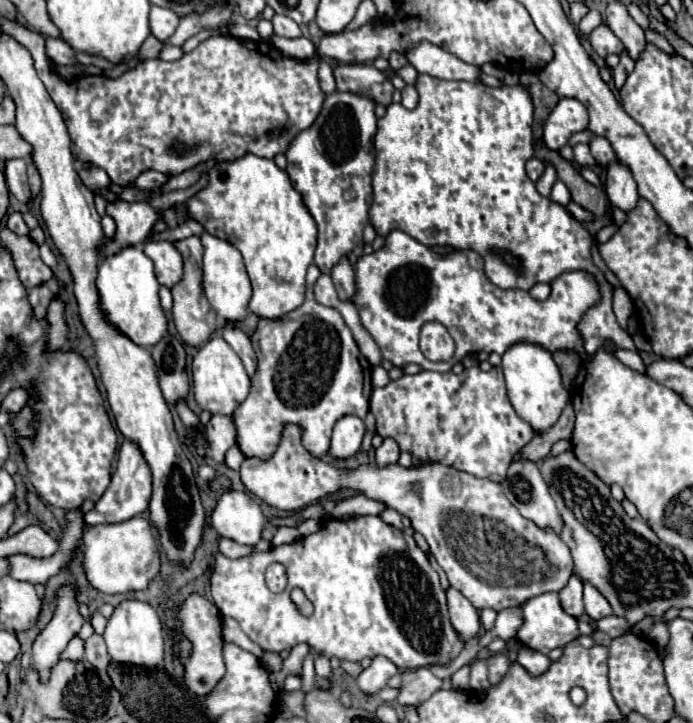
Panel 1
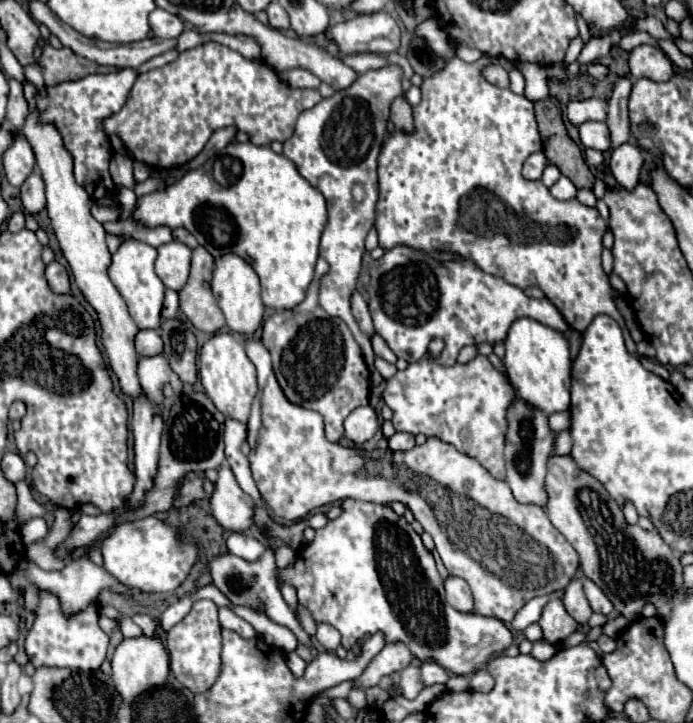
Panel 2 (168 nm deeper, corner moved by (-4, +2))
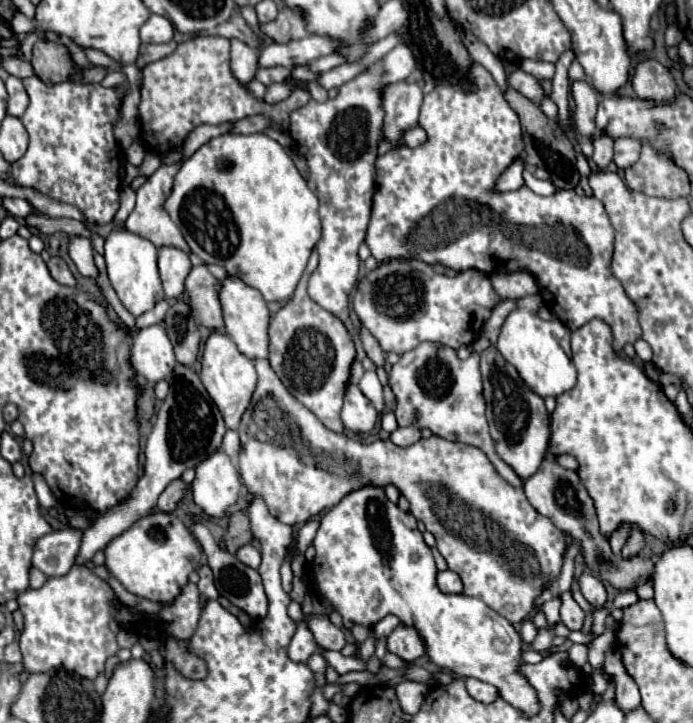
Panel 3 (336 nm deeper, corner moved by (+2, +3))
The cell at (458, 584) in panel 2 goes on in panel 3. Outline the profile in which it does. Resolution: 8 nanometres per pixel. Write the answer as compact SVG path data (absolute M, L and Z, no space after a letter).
M446 569L446 571L438 573L438 589L442 593L456 593L456 595L460 595L462 593L462 581L460 581L460 577L454 571Z

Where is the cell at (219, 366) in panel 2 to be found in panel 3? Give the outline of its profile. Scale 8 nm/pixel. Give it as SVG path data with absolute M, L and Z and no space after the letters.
M220 331L210 333L206 345L204 345L204 353L202 353L202 371L200 371L200 379L208 391L208 395L212 397L212 401L216 403L216 407L220 409L226 427L228 429L236 429L240 423L242 413L246 411L250 397L254 393L256 387L256 371L254 371L254 363L250 359L246 359L246 355L242 355L236 347L236 343Z

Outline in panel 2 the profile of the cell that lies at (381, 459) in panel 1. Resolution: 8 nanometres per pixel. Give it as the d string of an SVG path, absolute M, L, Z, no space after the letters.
M396 432L396 434L388 440L388 446L390 446L392 450L410 450L410 448L416 446L416 442L414 442L414 436L412 436L412 434L408 434L408 432Z

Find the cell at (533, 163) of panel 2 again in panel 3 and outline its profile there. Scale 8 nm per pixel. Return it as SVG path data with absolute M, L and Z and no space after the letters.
M516 159L516 161L502 173L502 177L500 177L498 183L496 183L496 189L498 189L498 191L514 191L514 189L520 189L520 187L524 185L522 173L524 173L524 159Z

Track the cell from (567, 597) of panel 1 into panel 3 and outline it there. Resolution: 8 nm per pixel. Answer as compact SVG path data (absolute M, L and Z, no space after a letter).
M566 591L566 593L562 593L560 599L562 599L562 607L560 607L562 623L564 623L568 629L572 629L572 631L582 629L582 625L584 625L584 611L582 611L580 605L574 601L572 593Z

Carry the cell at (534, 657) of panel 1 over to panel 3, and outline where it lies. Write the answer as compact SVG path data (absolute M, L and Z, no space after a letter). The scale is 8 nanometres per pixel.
M540 629L538 635L536 635L536 639L532 641L532 649L544 653L544 651L550 649L550 645L552 645L552 633L548 629Z

